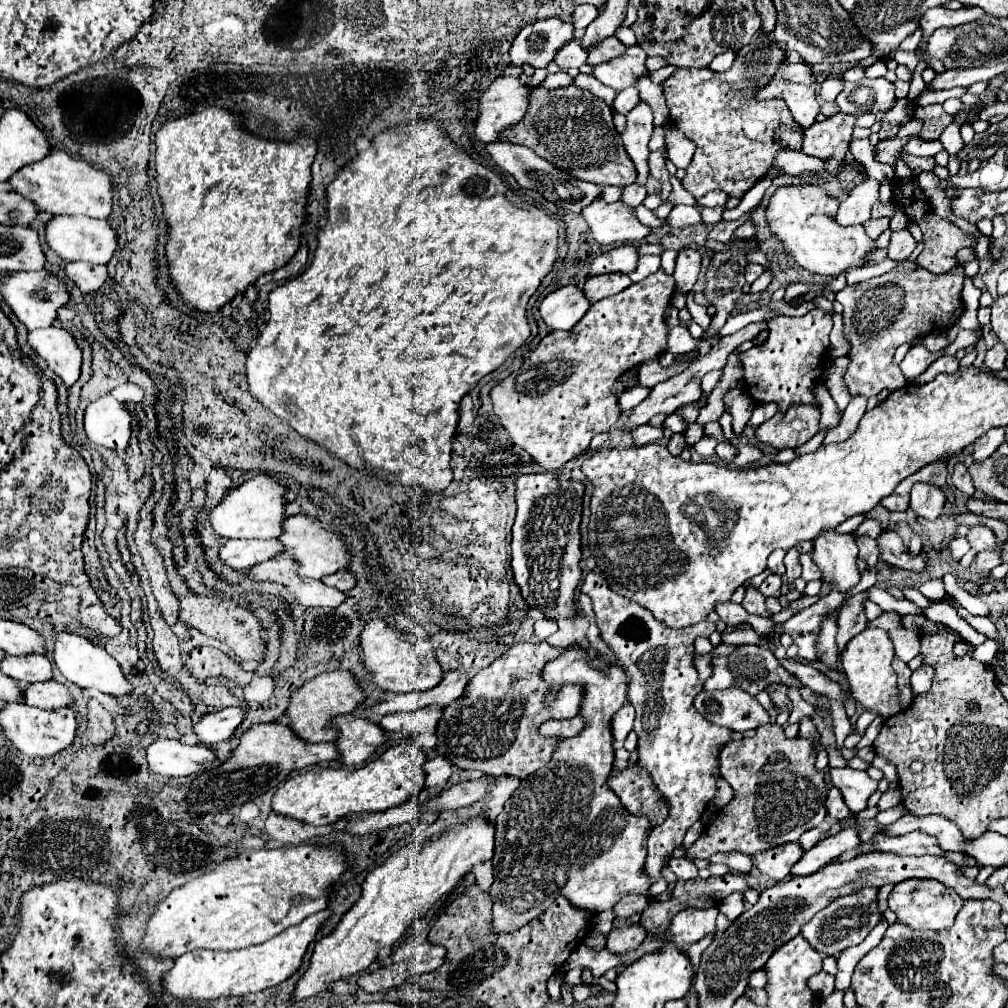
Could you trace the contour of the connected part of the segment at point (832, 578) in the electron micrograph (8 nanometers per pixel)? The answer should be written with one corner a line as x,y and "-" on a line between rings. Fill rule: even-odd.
834,530
830,532
822,532
816,540
814,540
814,554
812,554
814,562
818,564
818,568
822,570
822,582
830,584
830,590
844,594
844,600
840,604
838,610
842,610
842,606
846,606
846,602
850,600
850,590
860,582
860,572
856,566
858,560
858,548
856,542
850,534
836,534

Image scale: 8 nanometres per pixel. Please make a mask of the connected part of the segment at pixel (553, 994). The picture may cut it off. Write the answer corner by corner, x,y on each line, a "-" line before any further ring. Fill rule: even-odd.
556,973
550,977
547,984
548,994
551,999
559,1001
561,997
561,985
565,979
565,973

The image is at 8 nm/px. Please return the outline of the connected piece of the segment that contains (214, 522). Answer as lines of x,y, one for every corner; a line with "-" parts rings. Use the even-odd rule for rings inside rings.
254,476
238,488
230,488
228,494
210,512
208,522
220,538
278,538
282,532
284,516
284,484
270,476

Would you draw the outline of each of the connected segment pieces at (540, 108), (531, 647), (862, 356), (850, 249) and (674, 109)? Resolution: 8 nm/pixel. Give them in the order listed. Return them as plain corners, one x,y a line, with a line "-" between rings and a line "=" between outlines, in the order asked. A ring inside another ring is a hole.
536,86
528,90
530,106
522,122
502,130
502,140
532,148
552,166
578,180
594,182
598,186
612,184
620,188
636,182
634,162
630,162
630,156
622,146
620,134
614,128
612,110
602,98
578,86
566,86
556,90
=
548,642
516,644
488,668
480,670
468,682
466,694
444,706
436,728
436,752
456,768
478,770
486,776
516,776
522,780
544,768
550,762
556,740
540,738
538,726
546,720
577,716
582,701
582,687
566,684
550,708
542,706
546,684
540,678
540,670
560,654
562,650
=
902,262
882,276
876,276
872,280
866,280
854,286
846,286
842,292
836,294
836,300
844,306
844,314
842,314
844,338
850,344
850,352
848,352
850,364
844,374
844,384
852,398
854,396
872,398
884,388
894,392
906,384
906,378
902,376
900,368
892,362
894,350
904,342
912,342
928,334
944,334
958,322
960,314
964,312
964,304
960,296
962,278
964,278
964,266
956,266
954,270
948,270
946,274
932,274
924,270
922,266
918,266
916,262
=
818,182
780,186
766,206
766,224
798,266
816,274
836,276
846,268
860,264
862,256
876,246
866,236
862,224
840,226
836,222
838,208
840,200
828,196
828,192
824,192
=
756,32
756,36
752,38
752,42
750,42
748,46
744,46
744,48
736,54
736,60
734,60
734,64
732,64
732,68
730,68
728,72
718,74
718,72
712,72
710,68
678,68
678,70
662,84
662,92
664,92
664,96
666,96
666,106
668,106
670,114
672,114
670,120
686,134
688,140
692,140
692,142
696,144
696,152
694,152
694,156
692,156
692,162
690,162
690,166
686,168
686,176
684,176
684,180
682,180
682,186
684,186
694,198
702,198
702,196
704,196
706,192
710,192
710,190
724,190
728,196
740,198
748,188
754,186
754,182
756,182
762,174
768,172
768,168
772,166
774,154
776,154
782,146
788,146
788,148
792,148
792,150
800,150
800,148
802,148
802,128
800,128
800,126
796,124
796,120
790,116
790,110
788,110
786,102
784,102
782,98
774,98
774,100
756,100
754,94
752,94
752,90
754,90
758,84
762,86
762,84
766,84
766,82
774,76
774,72
776,72
776,68
782,64
782,60
784,60
784,52
776,46
774,36
766,36
766,34
762,34
762,32

